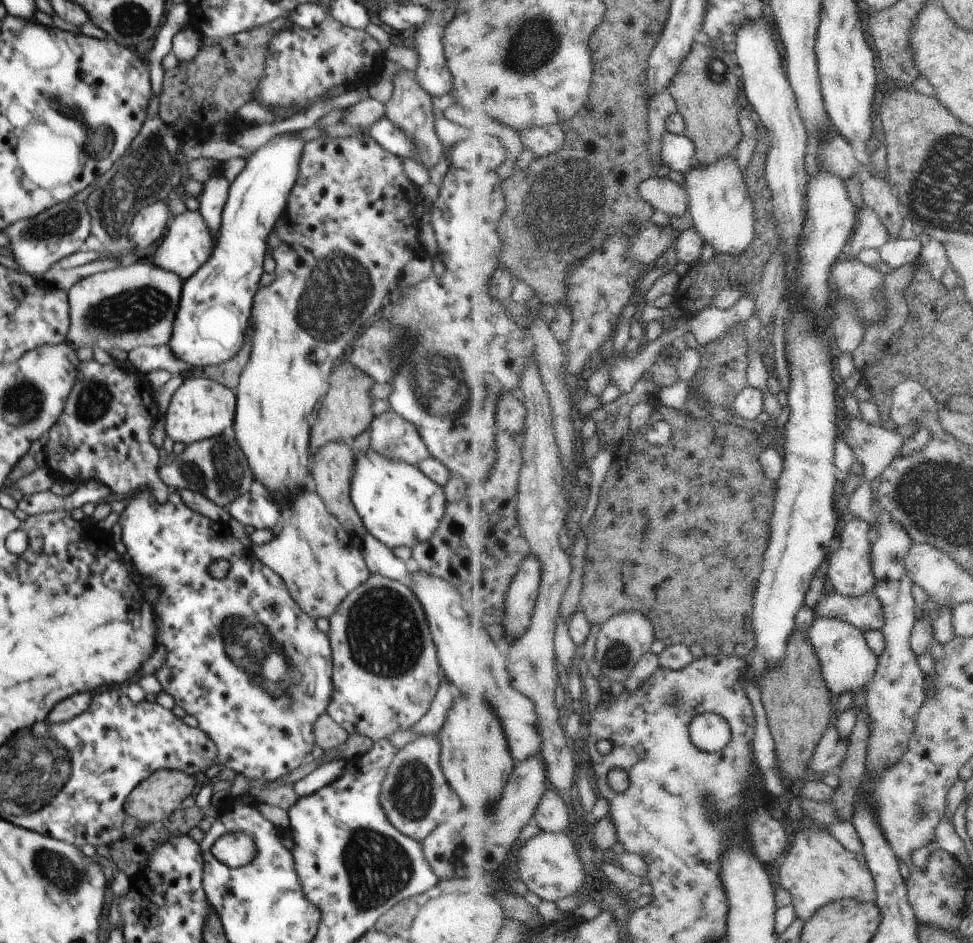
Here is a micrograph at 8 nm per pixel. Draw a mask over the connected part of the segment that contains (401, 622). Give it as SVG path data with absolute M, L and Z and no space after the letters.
M371 574L365 583L343 598L329 623L333 695L327 713L350 735L368 736L374 743L388 739L397 730L414 726L428 712L443 675L429 622L413 590L397 580Z

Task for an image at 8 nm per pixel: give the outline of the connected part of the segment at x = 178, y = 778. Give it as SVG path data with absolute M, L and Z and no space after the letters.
M162 769L143 780L130 794L124 803L125 814L134 816L139 823L150 824L168 818L181 805L180 803L192 794L197 779L184 772L174 769Z

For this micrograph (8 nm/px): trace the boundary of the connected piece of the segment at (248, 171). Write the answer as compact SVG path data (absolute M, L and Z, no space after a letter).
M286 133L284 135L277 135L275 137L272 137L268 143L266 143L265 145L261 146L260 148L256 149L256 151L253 152L251 154L251 156L247 158L248 162L246 162L246 167L244 168L244 170L242 170L242 172L240 172L240 174L238 174L236 176L235 180L229 186L229 197L227 198L225 207L223 208L223 211L221 214L221 227L219 230L219 236L218 236L218 238L216 238L215 247L213 248L213 254L210 255L208 262L206 262L206 264L204 264L204 266L201 266L189 279L186 279L185 281L183 281L183 287L181 288L181 299L179 302L179 307L177 310L176 318L174 319L174 322L173 322L172 334L171 334L168 346L170 347L170 350L172 350L172 352L174 353L174 356L176 358L183 360L186 364L189 364L192 368L203 369L206 367L216 366L217 364L225 363L226 361L229 361L242 348L242 344L247 342L246 331L247 331L247 328L249 326L249 321L251 318L251 312L253 310L254 295L257 293L257 290L260 288L260 285L259 285L260 278L262 278L262 274L265 273L264 268L262 266L264 266L264 258L266 258L266 249L269 246L269 243L268 243L269 242L269 236L270 236L270 233L274 230L274 228L277 224L278 218L281 217L281 215L283 214L283 212L287 208L287 200L288 200L289 194L291 193L292 187L294 186L295 180L297 179L297 176L298 176L299 160L301 159L303 146L306 144L306 142L304 142L298 138L295 138L295 137L288 138L288 136L286 136L287 134L290 134L290 133Z

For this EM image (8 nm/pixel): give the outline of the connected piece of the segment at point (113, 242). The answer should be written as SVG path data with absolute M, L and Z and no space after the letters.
M160 112L148 117L134 138L134 145L118 158L108 172L97 178L94 191L85 201L91 214L91 231L83 249L124 252L134 248L128 238L128 231L137 212L156 201L167 201L168 194L182 183L183 166L176 153L181 152L183 144L169 126L172 128L163 120Z

